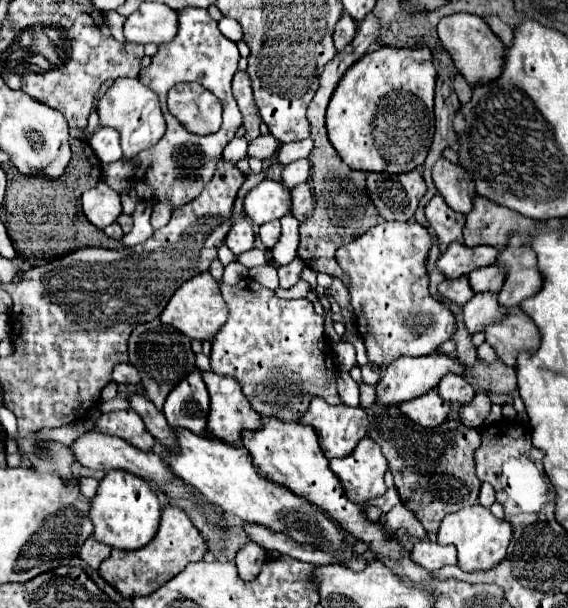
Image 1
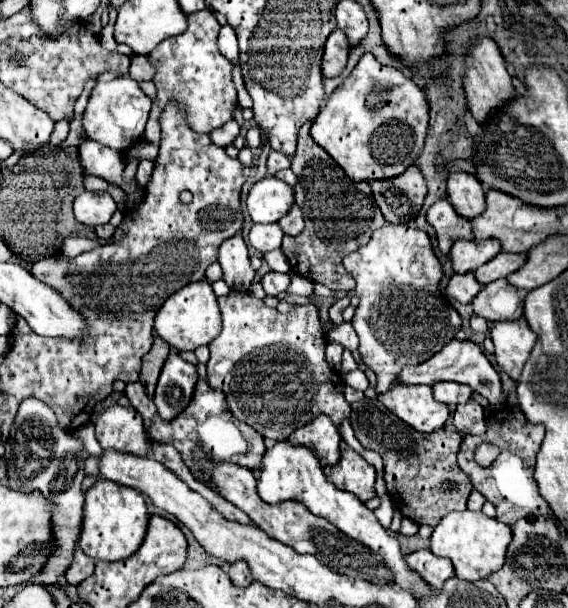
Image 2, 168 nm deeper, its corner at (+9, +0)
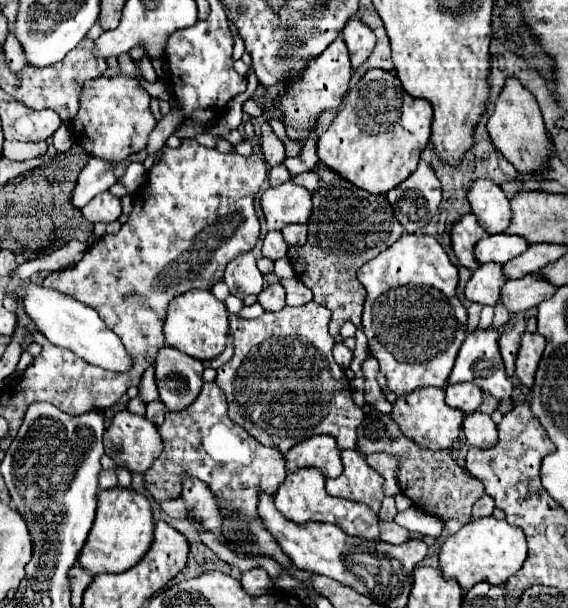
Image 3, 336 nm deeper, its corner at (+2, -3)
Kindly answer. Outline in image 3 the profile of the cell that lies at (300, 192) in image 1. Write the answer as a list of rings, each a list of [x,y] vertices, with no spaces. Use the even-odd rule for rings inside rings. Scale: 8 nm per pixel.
[[[289,225],[289,227],[285,227],[283,231],[283,237],[285,237],[285,241],[287,241],[287,245],[303,245],[305,241],[307,241],[307,225]]]

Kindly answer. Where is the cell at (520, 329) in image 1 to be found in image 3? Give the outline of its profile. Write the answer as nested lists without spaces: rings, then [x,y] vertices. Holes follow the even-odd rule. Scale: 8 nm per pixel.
[[[525,331],[521,335],[519,353],[515,359],[515,375],[527,387],[533,385],[535,371],[537,371],[541,355],[543,355],[543,349],[545,349],[545,339],[539,333],[527,333]]]

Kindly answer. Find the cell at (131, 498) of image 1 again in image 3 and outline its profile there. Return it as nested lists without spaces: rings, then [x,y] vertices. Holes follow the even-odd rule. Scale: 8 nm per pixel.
[[[113,487],[97,493],[97,517],[89,531],[87,543],[77,559],[77,563],[87,569],[93,577],[99,573],[123,573],[133,567],[151,547],[155,521],[151,515],[151,505],[145,495],[125,489]]]

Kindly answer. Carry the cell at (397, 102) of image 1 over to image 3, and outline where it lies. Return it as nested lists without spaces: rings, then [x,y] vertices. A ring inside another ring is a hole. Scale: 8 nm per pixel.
[[[369,69],[345,95],[343,109],[339,109],[331,127],[319,137],[317,155],[355,187],[373,195],[387,193],[417,169],[419,155],[431,137],[431,119],[431,103],[411,97],[395,73]]]

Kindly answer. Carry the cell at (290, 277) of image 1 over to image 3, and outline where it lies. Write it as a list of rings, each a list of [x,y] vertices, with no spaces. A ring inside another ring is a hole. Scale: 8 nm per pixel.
[[[277,281],[277,283],[271,283],[269,287],[265,287],[259,295],[257,295],[257,301],[265,307],[265,311],[279,311],[285,307],[285,289],[283,285]]]

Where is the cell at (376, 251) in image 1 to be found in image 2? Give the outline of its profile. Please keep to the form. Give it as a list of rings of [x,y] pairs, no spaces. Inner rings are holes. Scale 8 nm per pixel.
[[[386,224],[358,252],[344,258],[344,268],[356,280],[360,304],[354,330],[360,336],[362,362],[378,376],[376,394],[396,384],[404,366],[422,364],[440,352],[460,330],[460,314],[442,296],[438,282],[444,276],[426,232],[402,224]],[[434,298],[434,300],[432,300]],[[432,310],[436,310],[436,338],[432,334]]]

